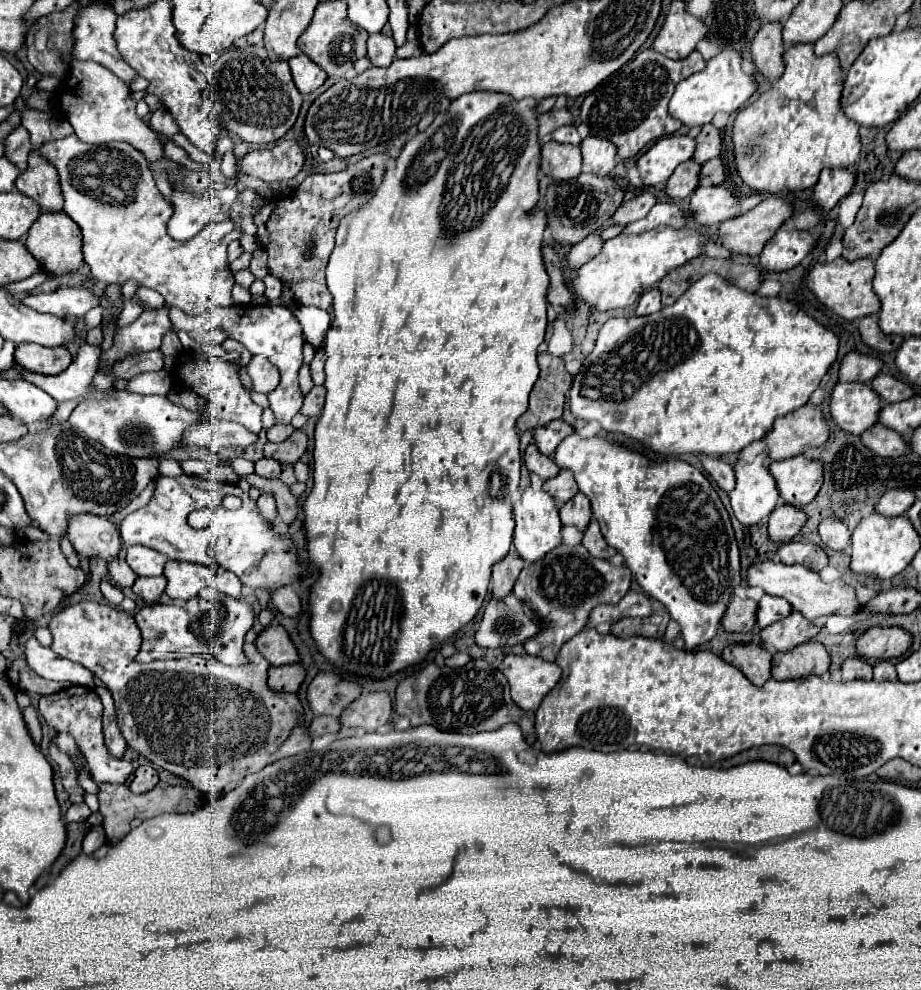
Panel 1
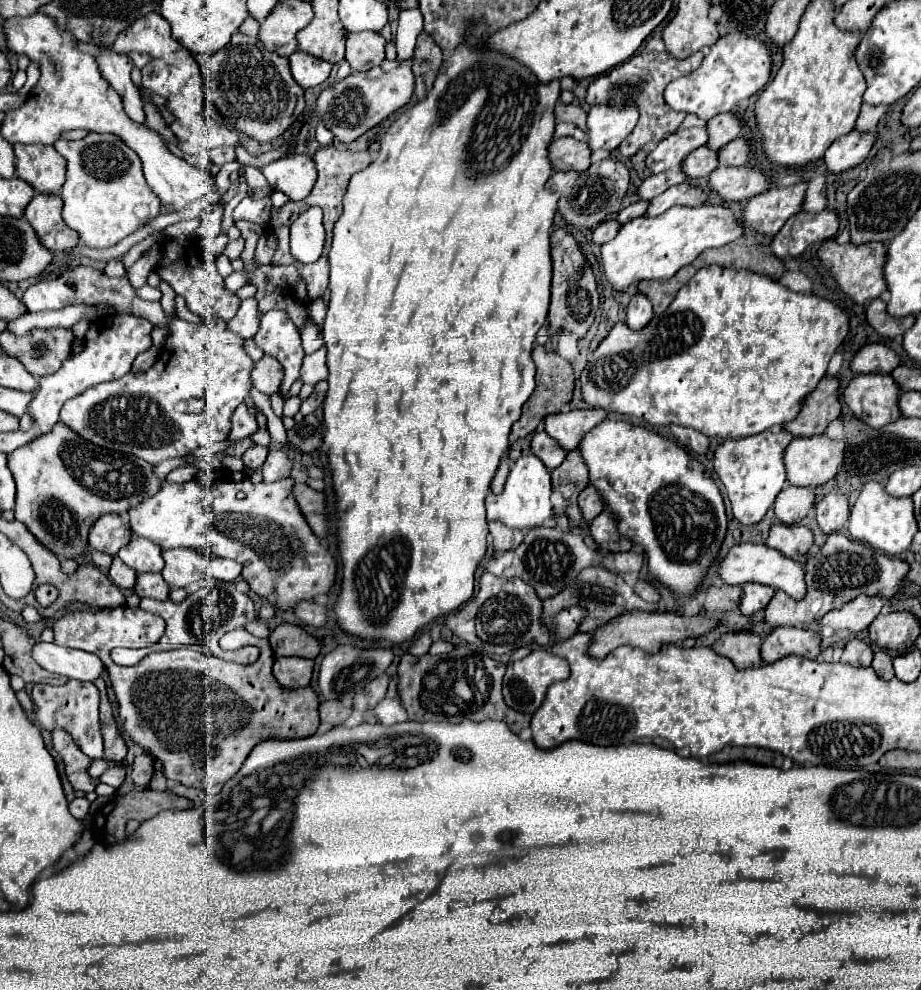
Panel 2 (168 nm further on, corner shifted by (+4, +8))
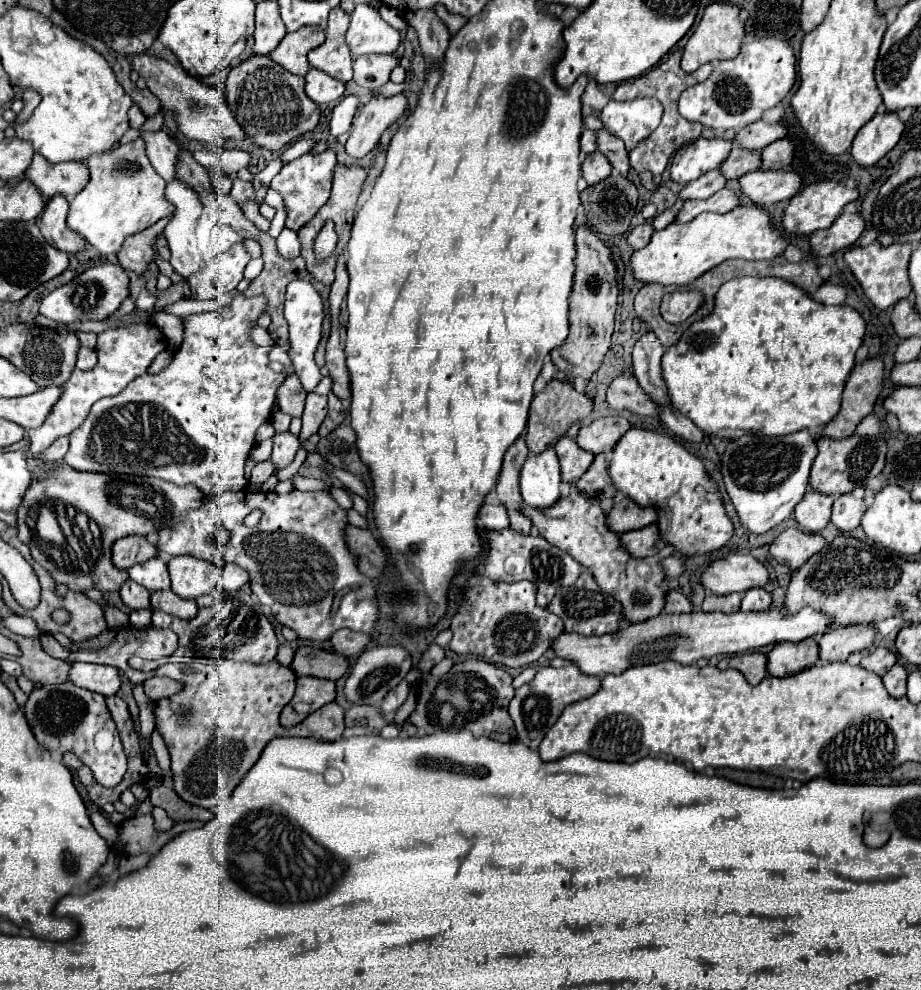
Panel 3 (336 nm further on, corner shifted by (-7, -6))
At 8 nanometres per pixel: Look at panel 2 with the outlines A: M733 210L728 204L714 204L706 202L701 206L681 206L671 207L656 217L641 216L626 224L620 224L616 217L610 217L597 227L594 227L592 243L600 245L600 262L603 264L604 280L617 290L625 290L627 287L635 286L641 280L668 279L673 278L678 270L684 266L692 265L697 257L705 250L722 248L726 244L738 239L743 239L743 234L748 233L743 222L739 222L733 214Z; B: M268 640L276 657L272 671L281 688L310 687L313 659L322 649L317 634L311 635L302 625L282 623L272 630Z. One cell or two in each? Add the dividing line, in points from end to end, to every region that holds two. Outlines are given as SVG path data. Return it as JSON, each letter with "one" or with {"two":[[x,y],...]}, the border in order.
{"A":{"two":[[622,225],[614,236],[600,245]]},"B":{"two":[[276,658],[300,656],[312,659]]}}

